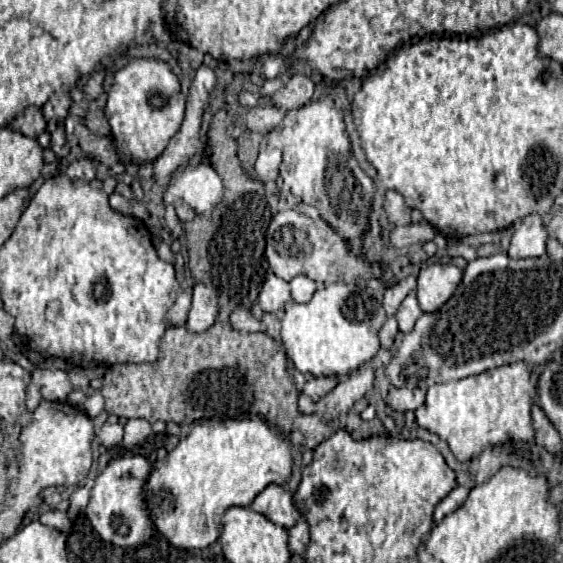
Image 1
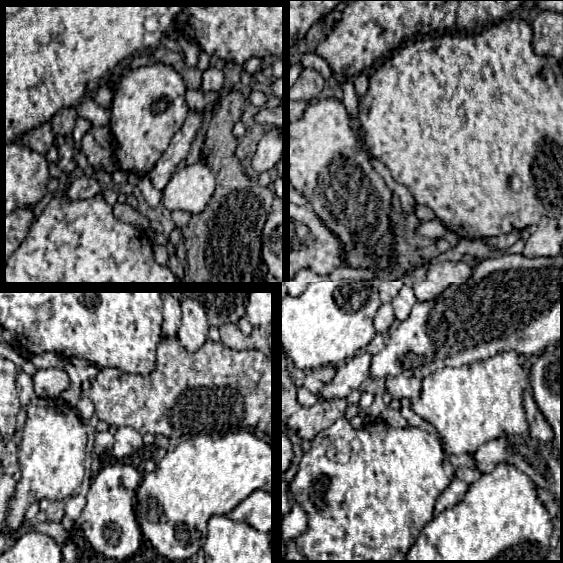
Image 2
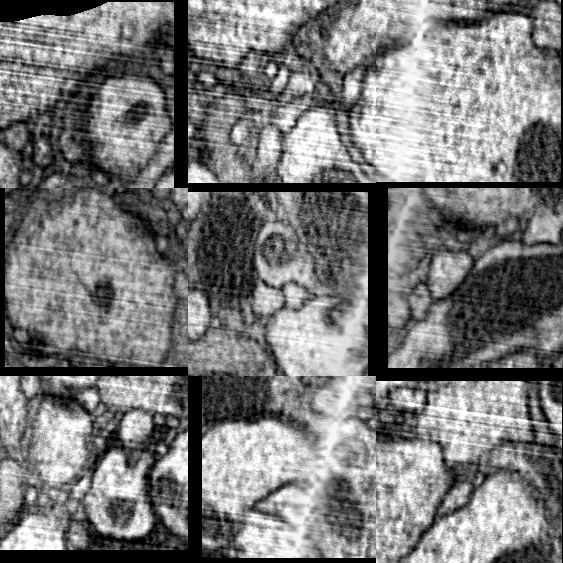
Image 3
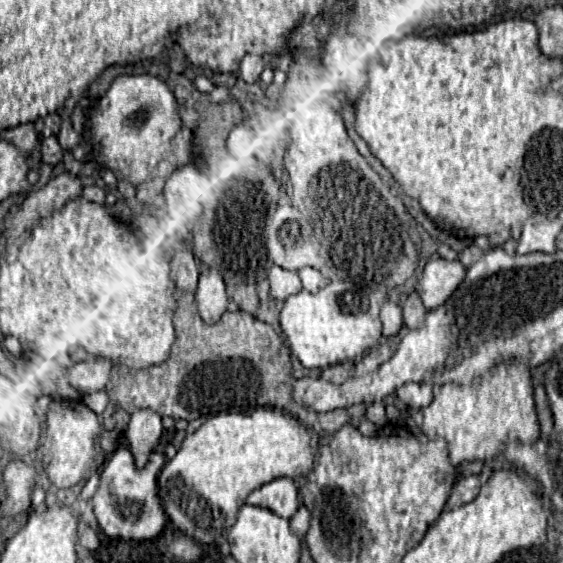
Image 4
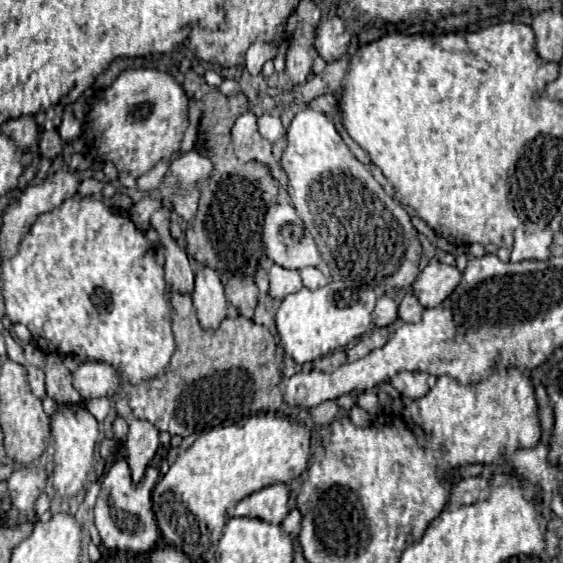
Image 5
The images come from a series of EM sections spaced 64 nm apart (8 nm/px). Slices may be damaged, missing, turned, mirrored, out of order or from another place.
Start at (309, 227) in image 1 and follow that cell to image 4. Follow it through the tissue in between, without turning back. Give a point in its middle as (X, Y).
(292, 242)

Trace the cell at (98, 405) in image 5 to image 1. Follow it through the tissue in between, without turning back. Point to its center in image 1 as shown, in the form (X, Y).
(95, 405)

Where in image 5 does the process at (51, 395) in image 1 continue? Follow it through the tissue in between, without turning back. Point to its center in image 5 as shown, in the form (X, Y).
(94, 380)

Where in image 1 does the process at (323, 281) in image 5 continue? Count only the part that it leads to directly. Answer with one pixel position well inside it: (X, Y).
(303, 290)

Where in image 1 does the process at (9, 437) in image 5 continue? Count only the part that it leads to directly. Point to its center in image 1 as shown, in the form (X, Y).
(0, 386)

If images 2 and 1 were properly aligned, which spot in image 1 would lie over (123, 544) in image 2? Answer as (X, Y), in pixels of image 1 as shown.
(134, 533)

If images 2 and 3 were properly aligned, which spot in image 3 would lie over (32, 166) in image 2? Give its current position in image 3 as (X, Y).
(8, 159)

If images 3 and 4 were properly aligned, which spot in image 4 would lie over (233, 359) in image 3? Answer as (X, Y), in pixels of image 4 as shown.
(249, 344)

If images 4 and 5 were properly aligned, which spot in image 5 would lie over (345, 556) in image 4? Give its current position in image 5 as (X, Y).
(342, 553)

